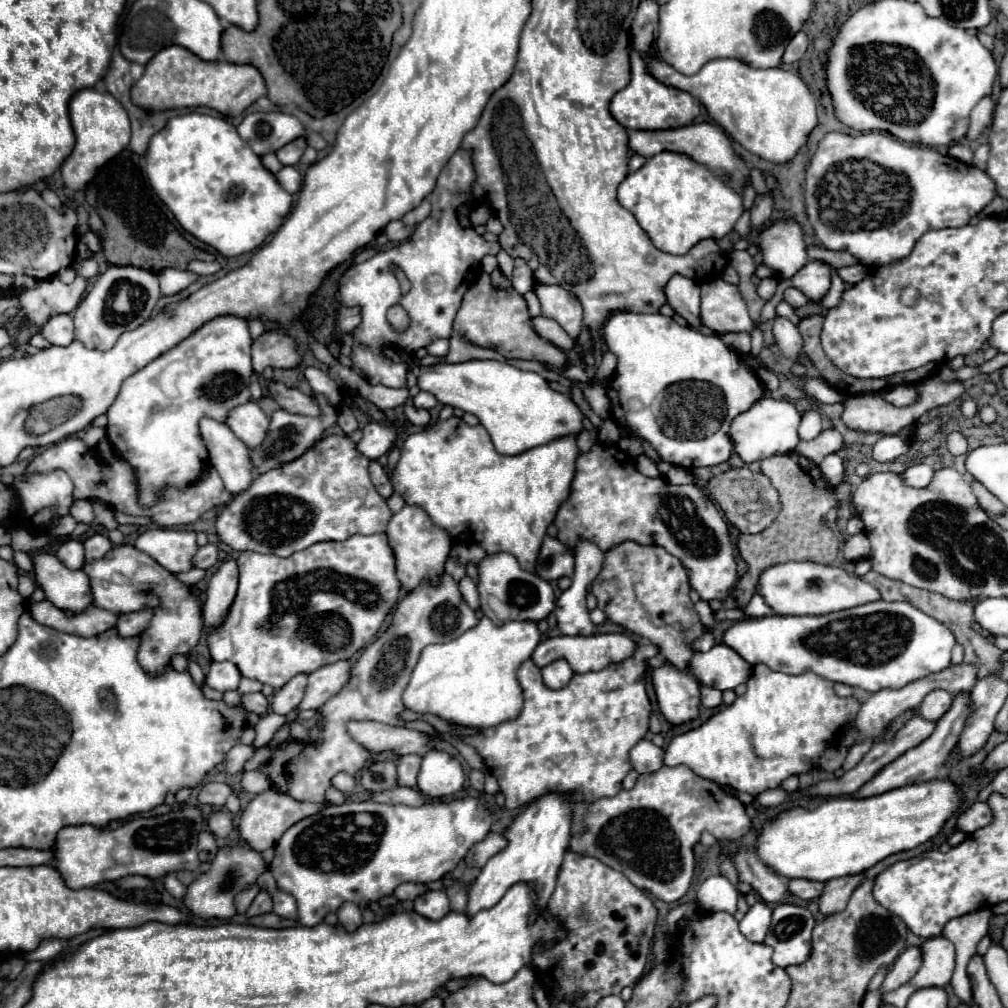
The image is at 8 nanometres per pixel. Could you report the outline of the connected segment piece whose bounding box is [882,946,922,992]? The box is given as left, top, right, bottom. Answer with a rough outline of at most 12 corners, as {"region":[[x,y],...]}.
{"region":[[906,948],[892,964],[882,992],[906,984],[922,966],[922,950]]}

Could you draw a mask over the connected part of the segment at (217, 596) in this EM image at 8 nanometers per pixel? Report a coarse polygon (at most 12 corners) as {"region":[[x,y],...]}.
{"region":[[228,558],[212,574],[202,608],[208,630],[234,602],[238,564]]}

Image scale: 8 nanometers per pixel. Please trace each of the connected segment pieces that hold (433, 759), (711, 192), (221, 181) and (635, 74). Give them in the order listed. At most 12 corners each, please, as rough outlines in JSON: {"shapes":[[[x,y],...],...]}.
{"shapes":[[[444,750],[422,756],[418,788],[430,798],[462,790],[462,764]],[[660,152],[618,188],[654,246],[724,238],[740,192]],[[170,118],[149,185],[226,258],[280,228],[292,196],[224,118]],[[630,49],[632,80],[612,102],[628,130],[688,126],[700,104],[664,86]]]}

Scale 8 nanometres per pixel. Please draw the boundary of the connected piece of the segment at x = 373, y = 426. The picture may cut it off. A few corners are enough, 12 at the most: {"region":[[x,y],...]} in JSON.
{"region":[[368,422],[356,450],[370,460],[386,454],[396,440],[388,422]]}

